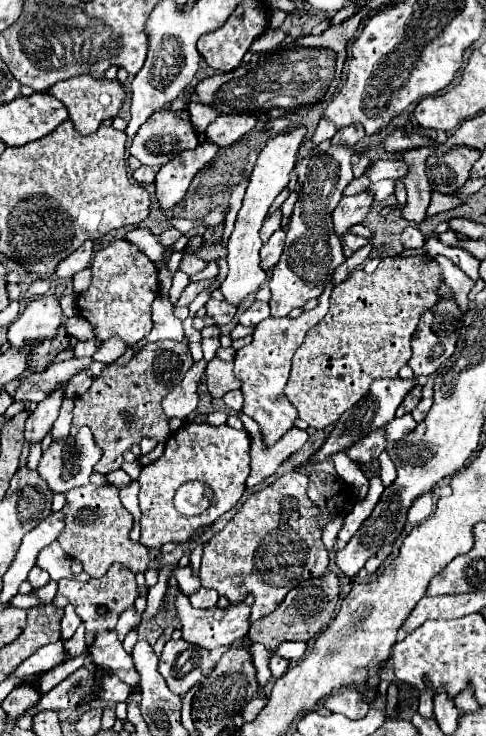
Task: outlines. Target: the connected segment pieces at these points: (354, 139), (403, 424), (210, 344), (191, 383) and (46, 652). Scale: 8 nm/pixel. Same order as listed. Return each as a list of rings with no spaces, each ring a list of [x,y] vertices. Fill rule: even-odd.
[[[349,125],[349,127],[337,131],[337,135],[333,137],[333,143],[355,147],[363,139],[363,135],[365,135],[365,131],[363,131],[361,125]]]
[[[407,413],[407,415],[403,415],[403,417],[393,419],[393,423],[389,423],[389,425],[385,427],[385,439],[387,439],[389,443],[395,443],[395,441],[399,441],[401,437],[405,437],[407,433],[411,433],[415,427],[417,427],[415,419]]]
[[[211,337],[201,339],[201,347],[203,347],[203,359],[205,361],[211,361],[213,357],[215,357],[215,353],[217,353],[217,349],[221,346],[219,337]]]
[[[205,361],[193,363],[193,367],[187,371],[185,379],[163,399],[163,411],[169,419],[173,419],[173,417],[185,419],[187,415],[191,415],[197,409],[197,401],[199,401],[197,385],[201,381],[205,367],[207,367]]]
[[[53,643],[53,645],[45,645],[41,649],[37,649],[33,655],[29,655],[29,659],[17,667],[17,671],[13,671],[13,675],[9,675],[9,679],[19,679],[19,677],[27,677],[27,675],[35,675],[35,673],[43,673],[43,671],[51,671],[53,667],[59,665],[59,659],[63,659],[63,651],[61,651],[61,643]]]

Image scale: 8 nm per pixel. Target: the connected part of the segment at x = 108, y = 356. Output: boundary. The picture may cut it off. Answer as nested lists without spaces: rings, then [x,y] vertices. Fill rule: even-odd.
[[[109,339],[109,341],[105,341],[105,343],[95,351],[93,359],[95,359],[95,361],[103,361],[103,363],[113,363],[117,357],[123,355],[125,347],[127,347],[127,345],[125,345],[121,339]]]

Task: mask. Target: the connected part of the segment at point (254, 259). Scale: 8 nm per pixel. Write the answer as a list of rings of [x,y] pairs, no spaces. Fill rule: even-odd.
[[[301,127],[301,129],[295,129],[291,133],[283,133],[283,135],[269,139],[267,145],[263,147],[263,151],[259,153],[259,159],[253,167],[253,173],[251,173],[249,185],[247,185],[247,193],[243,199],[243,207],[237,213],[235,229],[233,229],[229,243],[227,243],[229,275],[219,287],[225,301],[235,305],[235,307],[241,307],[245,297],[249,297],[251,293],[257,293],[259,287],[267,279],[267,273],[261,269],[261,259],[259,259],[259,251],[263,247],[263,241],[259,239],[259,229],[261,229],[263,219],[267,217],[267,209],[271,207],[275,197],[287,187],[287,183],[291,179],[291,171],[293,171],[295,159],[297,159],[297,149],[299,149],[303,137],[305,137],[305,129]]]

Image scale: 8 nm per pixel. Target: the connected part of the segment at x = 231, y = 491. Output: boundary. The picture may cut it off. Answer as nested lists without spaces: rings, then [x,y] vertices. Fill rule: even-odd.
[[[183,423],[175,433],[169,435],[167,443],[165,443],[165,451],[163,455],[145,465],[141,475],[139,475],[139,505],[141,505],[141,545],[145,547],[161,547],[163,543],[187,543],[191,539],[191,535],[195,535],[199,529],[215,523],[223,513],[227,513],[229,509],[233,509],[237,505],[237,501],[241,499],[243,491],[245,491],[245,479],[249,475],[249,435],[245,431],[237,431],[231,429],[227,425],[219,425],[219,427],[211,427],[207,423]],[[185,481],[203,481],[213,489],[213,499],[211,499],[211,507],[201,513],[199,517],[175,517],[175,507],[173,507],[173,495],[177,489],[177,483],[185,483]]]

